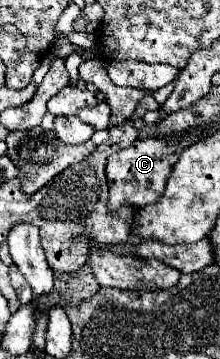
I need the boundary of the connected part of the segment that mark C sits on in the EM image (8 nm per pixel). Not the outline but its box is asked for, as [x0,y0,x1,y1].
[107,138,181,212]

